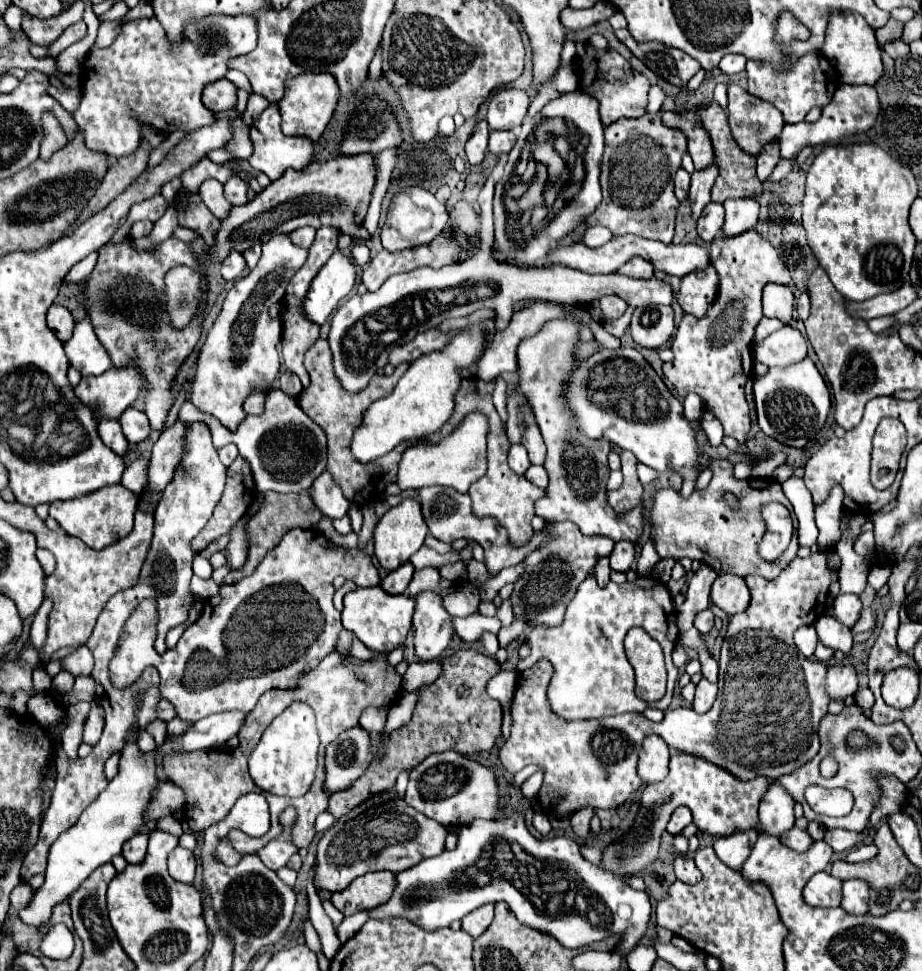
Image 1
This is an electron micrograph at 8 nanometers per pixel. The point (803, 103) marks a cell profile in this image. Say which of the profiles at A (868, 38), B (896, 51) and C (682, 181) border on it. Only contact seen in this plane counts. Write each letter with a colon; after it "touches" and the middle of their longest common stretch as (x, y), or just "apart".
A: touches (832, 64)
B: apart
C: apart

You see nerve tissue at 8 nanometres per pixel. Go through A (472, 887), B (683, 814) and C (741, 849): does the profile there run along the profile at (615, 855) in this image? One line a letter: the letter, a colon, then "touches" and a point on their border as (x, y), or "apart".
A: touches (609, 871)
B: touches (675, 809)
C: touches (738, 831)

